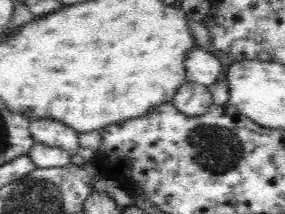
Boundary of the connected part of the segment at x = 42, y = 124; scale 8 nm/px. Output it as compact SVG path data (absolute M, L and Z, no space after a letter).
M39 118L29 122L29 132L35 143L77 153L80 149L78 134L53 119Z

